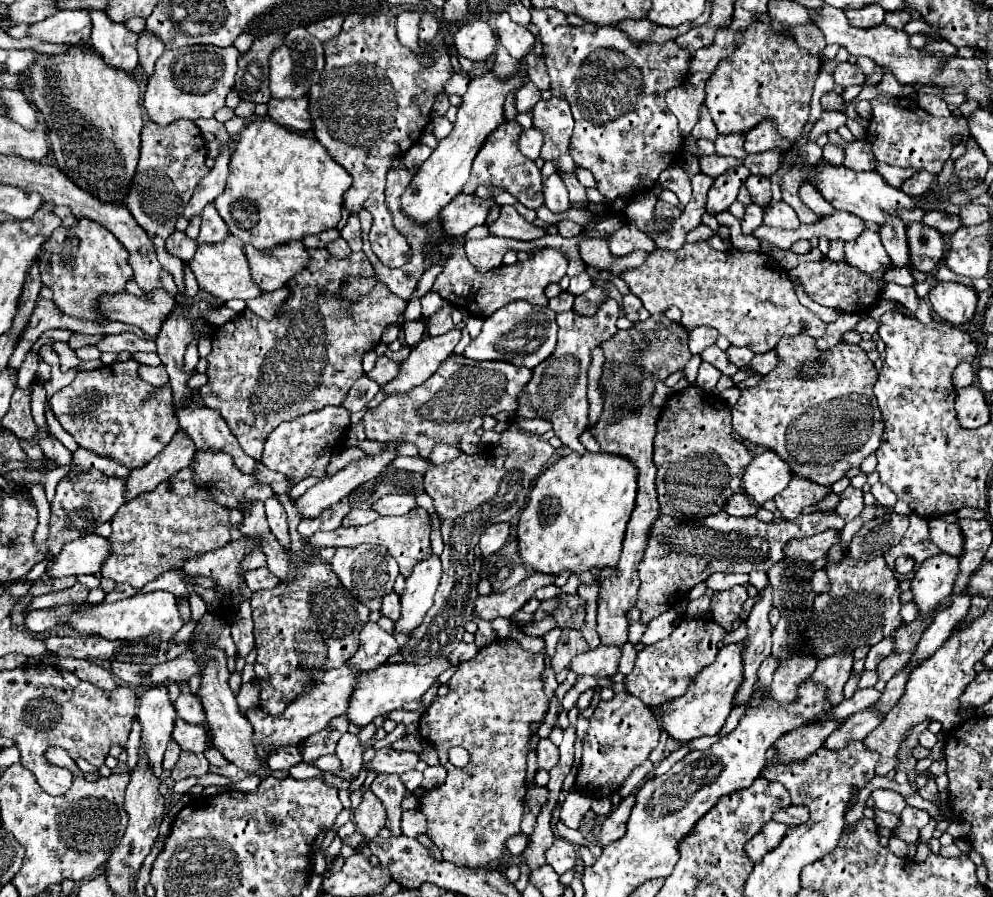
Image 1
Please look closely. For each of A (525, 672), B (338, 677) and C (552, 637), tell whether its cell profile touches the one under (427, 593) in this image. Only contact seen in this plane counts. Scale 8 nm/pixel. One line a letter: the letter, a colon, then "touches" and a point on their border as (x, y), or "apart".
A: apart
B: apart
C: apart

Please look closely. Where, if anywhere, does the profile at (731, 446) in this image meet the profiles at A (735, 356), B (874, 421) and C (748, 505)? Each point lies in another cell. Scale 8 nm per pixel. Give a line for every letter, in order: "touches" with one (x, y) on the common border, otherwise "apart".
A: apart
B: touches (731, 419)
C: touches (730, 498)

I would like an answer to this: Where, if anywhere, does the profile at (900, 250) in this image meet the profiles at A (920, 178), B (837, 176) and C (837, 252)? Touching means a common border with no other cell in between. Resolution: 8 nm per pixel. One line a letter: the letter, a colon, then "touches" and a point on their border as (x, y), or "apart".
A: apart
B: touches (888, 219)
C: apart

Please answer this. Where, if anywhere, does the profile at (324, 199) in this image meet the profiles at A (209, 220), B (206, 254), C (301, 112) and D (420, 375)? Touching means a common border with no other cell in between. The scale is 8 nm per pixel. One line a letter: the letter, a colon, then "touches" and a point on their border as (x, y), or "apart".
A: touches (221, 217)
B: touches (237, 237)
C: touches (287, 127)
D: apart

